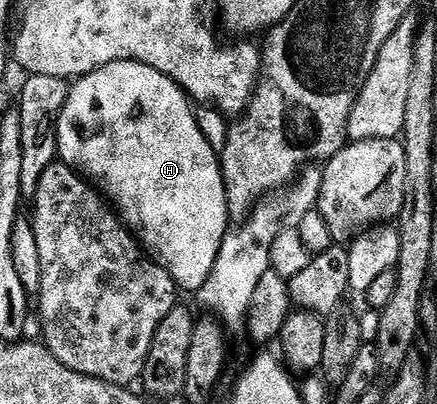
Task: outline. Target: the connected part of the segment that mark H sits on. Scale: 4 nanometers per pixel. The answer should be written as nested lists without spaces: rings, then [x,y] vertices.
[[[132,59],[120,61],[119,63],[106,63],[103,68],[88,73],[69,88],[67,101],[63,105],[61,115],[58,116],[56,122],[58,136],[57,158],[66,166],[73,167],[75,171],[89,177],[101,188],[105,198],[113,204],[117,214],[129,224],[143,248],[173,277],[174,282],[178,284],[183,292],[192,291],[192,293],[198,293],[205,282],[208,281],[213,266],[216,265],[217,254],[220,253],[227,224],[230,222],[230,211],[226,208],[226,186],[222,180],[222,165],[219,156],[216,154],[215,148],[214,151],[210,148],[210,143],[206,140],[201,125],[194,120],[194,111],[190,106],[192,106],[192,103],[186,92],[164,73],[160,73],[143,63],[136,63]]]

